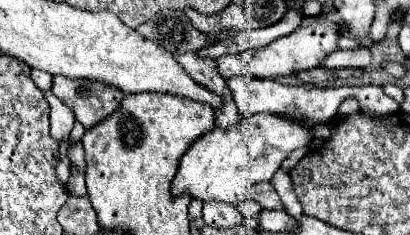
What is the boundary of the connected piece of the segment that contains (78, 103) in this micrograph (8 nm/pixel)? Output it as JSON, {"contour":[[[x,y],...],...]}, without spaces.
{"contour":[[[53,77],[53,93],[71,107],[77,121],[83,123],[85,129],[97,125],[107,115],[111,115],[123,95],[119,89],[111,89],[99,81],[85,81],[85,79],[67,79],[67,77]]]}

